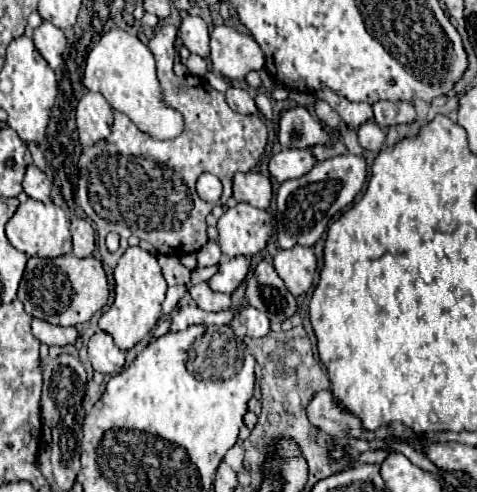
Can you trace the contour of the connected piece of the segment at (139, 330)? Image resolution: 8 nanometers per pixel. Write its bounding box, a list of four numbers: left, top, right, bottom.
[99,246,167,350]

